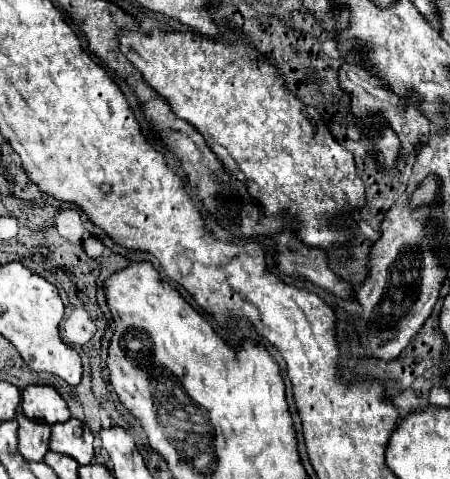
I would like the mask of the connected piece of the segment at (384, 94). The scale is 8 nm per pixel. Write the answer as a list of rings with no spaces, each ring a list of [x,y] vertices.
[[[345,63],[339,71],[339,83],[341,89],[345,89],[347,93],[351,93],[351,103],[353,103],[353,115],[355,117],[367,117],[371,111],[381,111],[387,119],[387,123],[393,127],[393,131],[397,131],[399,139],[401,139],[401,159],[407,159],[407,151],[411,151],[411,147],[415,147],[415,139],[407,137],[409,131],[405,131],[403,127],[403,119],[405,119],[405,103],[401,99],[401,95],[395,95],[383,81],[375,79],[375,75],[371,75],[371,71],[353,65],[353,63]]]

